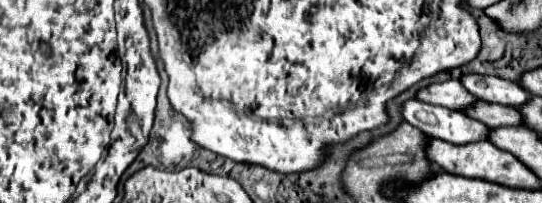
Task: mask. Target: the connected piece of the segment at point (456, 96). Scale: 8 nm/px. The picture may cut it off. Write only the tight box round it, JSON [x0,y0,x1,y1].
[417,79,475,109]

